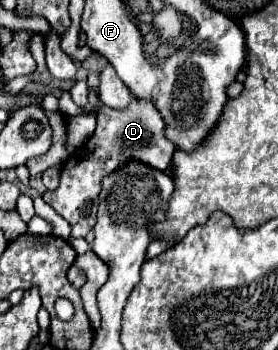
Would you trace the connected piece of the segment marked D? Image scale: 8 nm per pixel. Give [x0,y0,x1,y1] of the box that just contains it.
[43,100,175,238]

